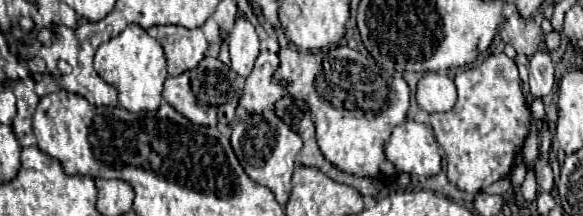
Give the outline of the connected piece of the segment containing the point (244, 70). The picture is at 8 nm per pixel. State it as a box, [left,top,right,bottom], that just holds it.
[230,18,258,78]

